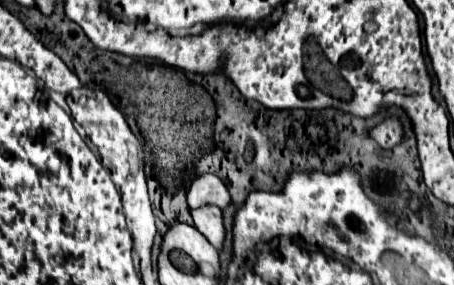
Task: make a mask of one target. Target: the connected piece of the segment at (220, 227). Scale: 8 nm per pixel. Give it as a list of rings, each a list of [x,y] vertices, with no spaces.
[[[198,208],[198,210],[190,210],[196,228],[210,240],[210,244],[216,250],[224,248],[224,238],[226,238],[226,228],[224,228],[224,216],[220,208]]]

